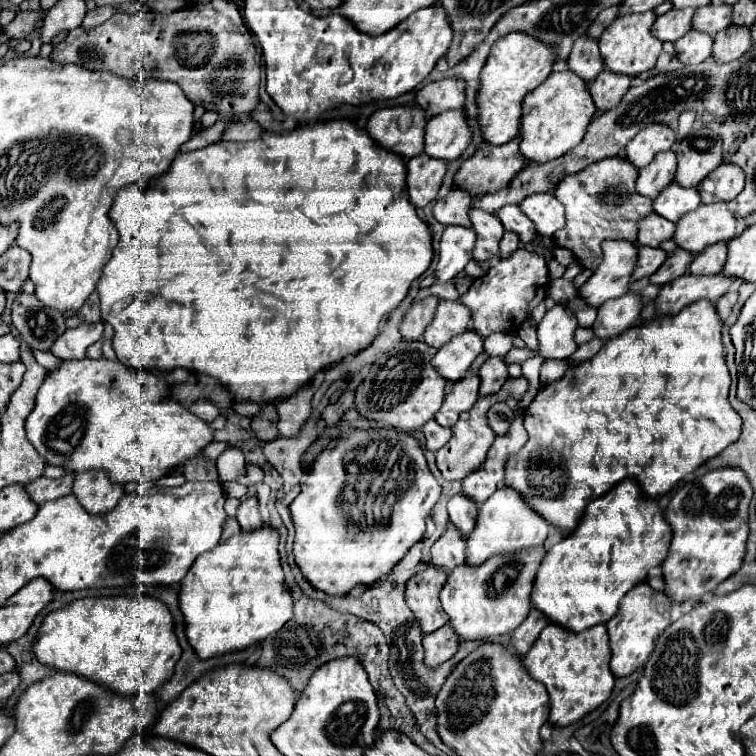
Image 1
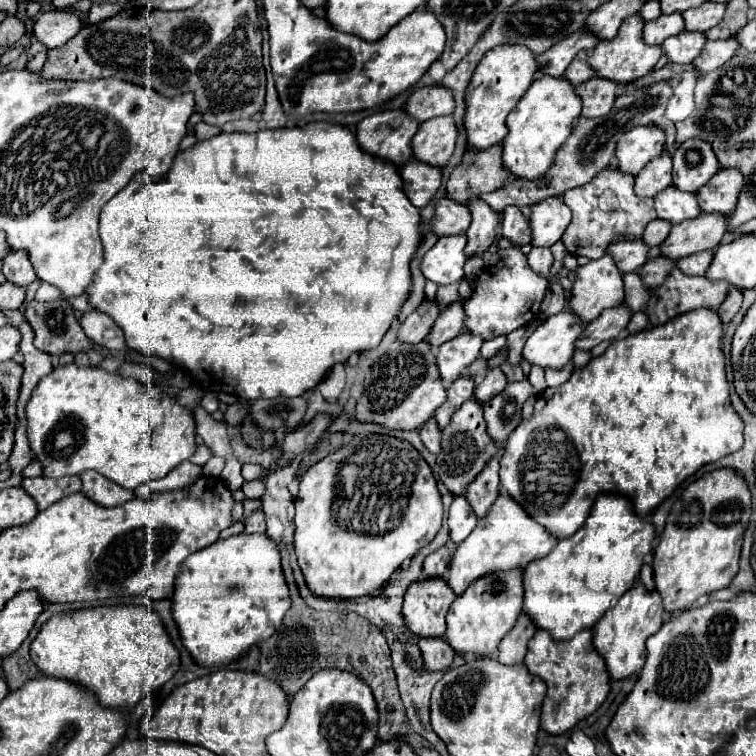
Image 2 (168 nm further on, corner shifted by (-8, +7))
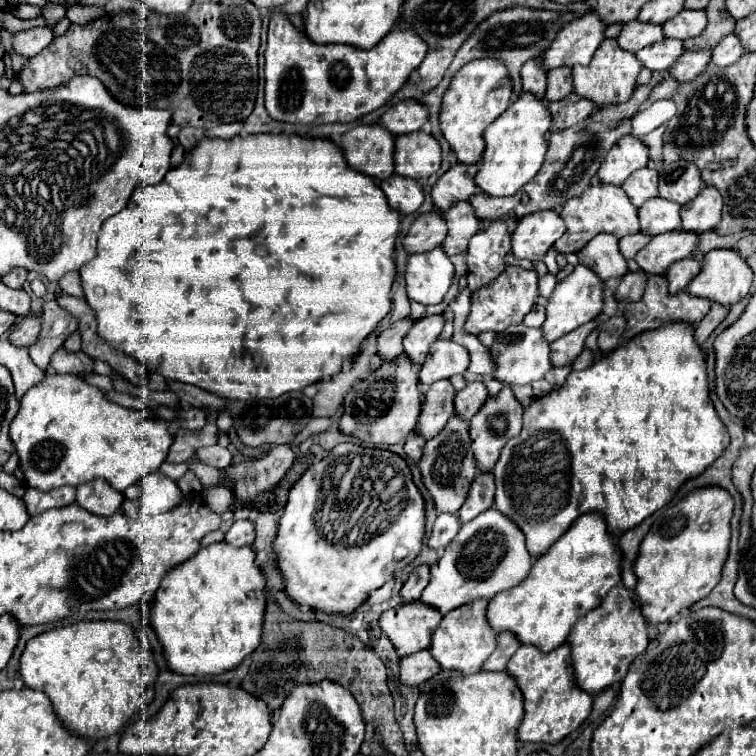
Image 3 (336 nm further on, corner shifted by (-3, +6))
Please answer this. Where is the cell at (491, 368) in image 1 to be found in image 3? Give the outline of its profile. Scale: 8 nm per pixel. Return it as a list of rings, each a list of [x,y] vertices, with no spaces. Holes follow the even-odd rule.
[[[472,381],[462,391],[456,393],[456,413],[464,421],[470,421],[486,399],[488,399],[486,385],[482,381]]]

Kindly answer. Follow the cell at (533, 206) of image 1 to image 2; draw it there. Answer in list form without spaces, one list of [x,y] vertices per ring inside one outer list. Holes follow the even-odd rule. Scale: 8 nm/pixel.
[[[547,198],[531,206],[531,246],[553,246],[561,240],[565,228],[571,224],[571,210],[561,198]]]

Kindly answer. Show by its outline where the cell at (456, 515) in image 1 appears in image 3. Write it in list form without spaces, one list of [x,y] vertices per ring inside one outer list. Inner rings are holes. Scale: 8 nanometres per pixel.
[[[440,513],[436,523],[434,523],[434,529],[432,529],[432,535],[428,539],[428,545],[432,549],[444,549],[454,537],[456,533],[460,531],[460,519],[458,515],[448,515],[448,513]]]

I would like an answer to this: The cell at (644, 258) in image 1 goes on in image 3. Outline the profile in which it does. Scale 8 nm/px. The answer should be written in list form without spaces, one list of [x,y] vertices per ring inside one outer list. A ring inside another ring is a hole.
[[[608,233],[596,235],[592,243],[588,243],[588,247],[578,251],[576,255],[582,265],[596,271],[598,277],[604,281],[612,277],[620,279],[628,273],[628,263],[624,255],[620,255],[618,239],[614,235],[608,235]]]

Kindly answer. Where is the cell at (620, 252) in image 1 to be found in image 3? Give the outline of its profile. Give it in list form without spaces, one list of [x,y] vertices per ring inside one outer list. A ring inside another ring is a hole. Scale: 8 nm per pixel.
[[[576,265],[574,271],[556,285],[554,293],[548,299],[546,321],[542,325],[544,339],[546,341],[556,341],[558,337],[574,331],[576,327],[596,319],[600,315],[602,307],[604,307],[604,281],[590,267]]]

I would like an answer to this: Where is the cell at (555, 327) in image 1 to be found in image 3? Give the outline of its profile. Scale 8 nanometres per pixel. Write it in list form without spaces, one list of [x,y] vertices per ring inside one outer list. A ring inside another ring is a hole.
[[[512,325],[506,331],[496,335],[494,345],[490,347],[492,357],[496,361],[496,373],[494,377],[504,381],[506,385],[512,383],[534,383],[538,379],[544,379],[548,371],[552,371],[552,359],[550,359],[550,343],[544,339],[540,327],[526,327],[526,325]]]

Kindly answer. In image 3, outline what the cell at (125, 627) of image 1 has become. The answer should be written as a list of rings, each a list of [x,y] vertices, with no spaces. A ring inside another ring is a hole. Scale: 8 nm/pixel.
[[[80,621],[36,635],[26,643],[26,649],[20,657],[20,673],[28,687],[40,689],[50,697],[56,715],[66,727],[70,727],[72,733],[92,741],[114,735],[132,713],[150,703],[154,699],[154,683],[158,679],[158,667],[148,641],[140,637],[132,625],[122,621]],[[98,651],[108,653],[108,657],[98,661]]]

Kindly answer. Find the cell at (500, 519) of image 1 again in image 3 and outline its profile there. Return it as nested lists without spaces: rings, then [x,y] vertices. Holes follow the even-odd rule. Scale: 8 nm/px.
[[[490,507],[460,527],[454,541],[444,549],[444,555],[432,565],[432,579],[420,599],[446,615],[474,599],[492,599],[496,593],[518,585],[526,579],[530,567],[532,555],[526,549],[524,533],[512,523],[512,519]]]

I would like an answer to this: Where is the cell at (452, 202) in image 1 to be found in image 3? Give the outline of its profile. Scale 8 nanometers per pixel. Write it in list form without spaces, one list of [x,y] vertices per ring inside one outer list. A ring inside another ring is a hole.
[[[428,211],[418,215],[418,219],[412,223],[408,237],[404,239],[404,247],[406,251],[412,253],[424,253],[434,249],[436,245],[440,245],[444,241],[446,231],[446,223],[444,223],[444,213],[442,211]]]

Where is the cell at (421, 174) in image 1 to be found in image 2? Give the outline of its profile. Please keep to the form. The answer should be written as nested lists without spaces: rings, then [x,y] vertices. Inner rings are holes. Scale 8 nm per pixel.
[[[415,158],[401,168],[403,192],[411,200],[413,206],[423,208],[435,196],[441,184],[441,170],[433,170],[433,166],[421,166]]]

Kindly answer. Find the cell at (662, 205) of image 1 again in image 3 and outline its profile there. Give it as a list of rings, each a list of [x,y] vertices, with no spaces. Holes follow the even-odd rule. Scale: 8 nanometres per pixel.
[[[648,199],[640,209],[640,231],[646,235],[660,235],[680,227],[680,205],[670,199]]]

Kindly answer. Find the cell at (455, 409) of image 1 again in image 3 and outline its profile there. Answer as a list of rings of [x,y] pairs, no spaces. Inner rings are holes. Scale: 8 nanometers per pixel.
[[[436,381],[426,393],[422,403],[422,413],[416,425],[416,431],[424,439],[432,439],[444,429],[450,415],[454,415],[454,397],[456,389],[450,381]]]

